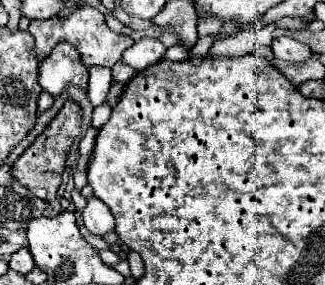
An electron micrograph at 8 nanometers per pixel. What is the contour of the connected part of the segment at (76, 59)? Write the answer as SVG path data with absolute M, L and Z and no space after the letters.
M62 40L52 48L50 56L46 56L40 62L38 82L52 96L58 96L68 84L86 88L88 70L84 68L84 62L82 62L80 54L74 50L74 46L66 40Z

